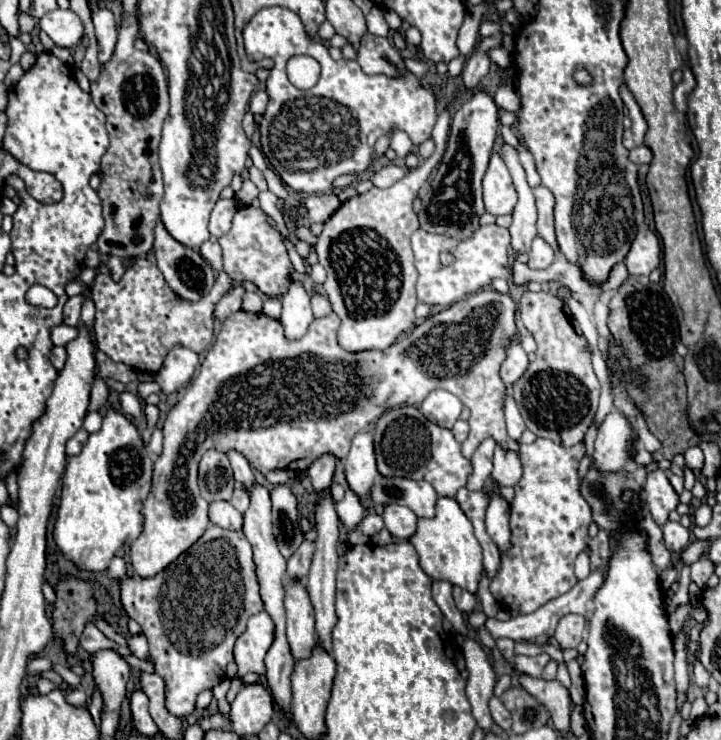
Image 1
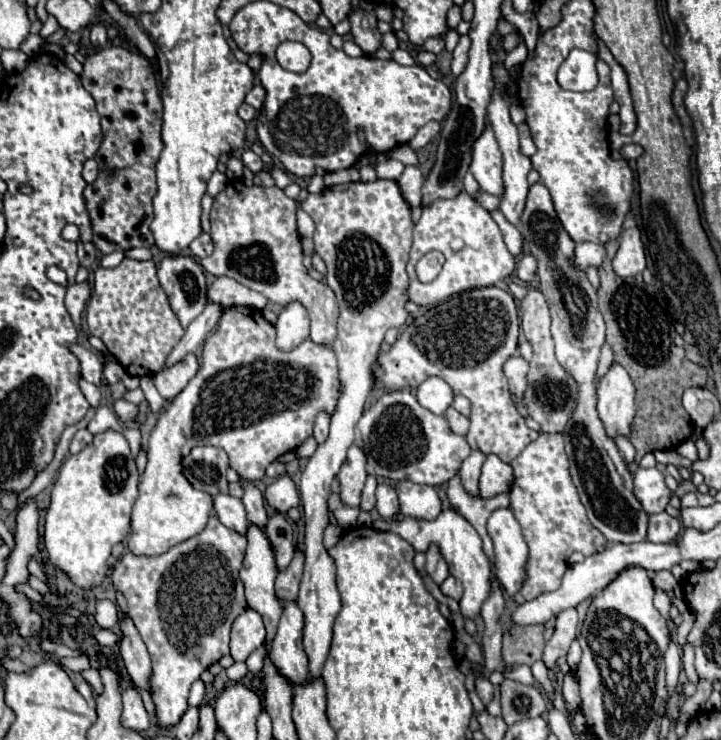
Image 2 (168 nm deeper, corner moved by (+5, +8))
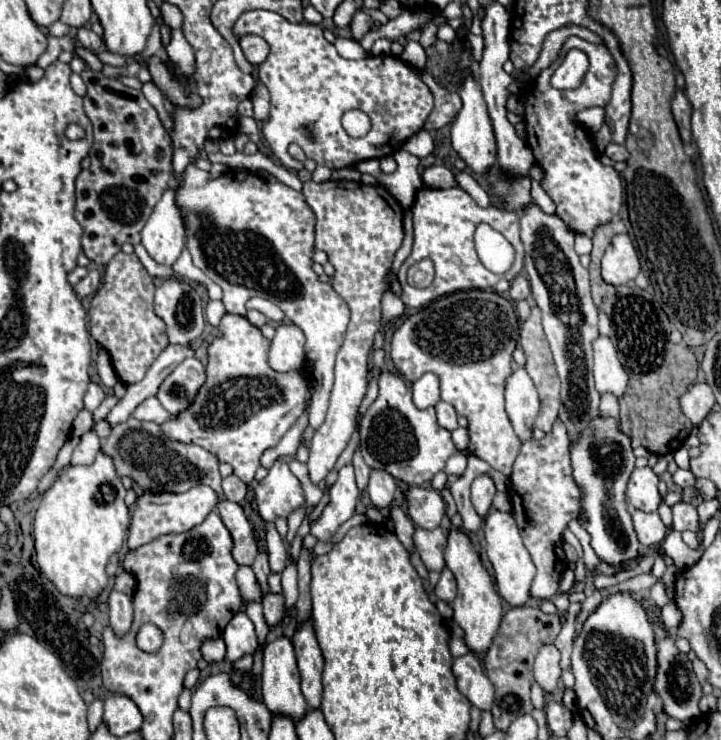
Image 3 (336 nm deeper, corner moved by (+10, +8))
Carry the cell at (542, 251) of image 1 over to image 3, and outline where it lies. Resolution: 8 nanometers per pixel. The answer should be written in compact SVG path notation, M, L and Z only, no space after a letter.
M517 276L513 282L511 282L511 290L509 290L511 298L513 300L521 300L521 298L529 298L531 296L531 286L529 286L529 280L525 276Z

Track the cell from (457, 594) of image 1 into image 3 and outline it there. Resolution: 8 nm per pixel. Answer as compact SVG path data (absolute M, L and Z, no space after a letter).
M445 568L441 572L441 578L439 578L437 586L435 586L435 594L437 594L439 600L443 600L447 604L451 604L455 600L455 596L457 596L457 584L455 584L455 578L453 578L453 574L451 574L449 568Z

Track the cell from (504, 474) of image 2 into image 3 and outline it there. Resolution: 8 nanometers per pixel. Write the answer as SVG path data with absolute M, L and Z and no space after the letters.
M481 474L473 480L473 484L471 484L471 502L473 502L479 516L485 516L489 512L495 492L497 492L497 488L495 488L495 482L493 482L491 476Z

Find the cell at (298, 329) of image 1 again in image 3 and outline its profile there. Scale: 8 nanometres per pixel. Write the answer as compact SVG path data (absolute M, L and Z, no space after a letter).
M281 322L275 330L275 338L271 340L269 364L273 370L297 370L305 362L305 334L297 324Z

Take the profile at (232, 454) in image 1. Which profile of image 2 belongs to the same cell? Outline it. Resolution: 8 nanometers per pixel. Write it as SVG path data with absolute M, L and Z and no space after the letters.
M244 482L244 498L242 498L246 512L248 512L248 520L250 524L266 530L266 522L268 522L268 514L266 514L266 506L264 506L264 496L260 492L258 486L254 486L252 482Z

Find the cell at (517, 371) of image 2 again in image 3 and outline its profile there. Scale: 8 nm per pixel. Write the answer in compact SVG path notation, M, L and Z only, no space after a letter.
M515 368L505 380L505 410L521 440L531 438L531 426L539 412L539 396L523 368Z

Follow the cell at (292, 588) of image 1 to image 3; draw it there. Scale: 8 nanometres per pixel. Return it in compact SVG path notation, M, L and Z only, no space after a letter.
M279 636L277 640L269 642L263 650L261 694L263 694L263 704L275 714L287 714L293 720L299 720L307 712L307 702L301 692L301 676L299 676L299 668L297 668L295 650L287 636Z

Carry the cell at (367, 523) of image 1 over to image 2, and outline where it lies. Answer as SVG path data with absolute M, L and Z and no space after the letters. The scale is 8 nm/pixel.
M368 474L366 486L364 486L364 490L362 490L362 502L360 502L360 508L366 510L366 512L370 512L370 510L374 508L374 504L376 504L376 496L374 496L376 484L378 484L378 482L376 482L376 476L374 476L374 474Z

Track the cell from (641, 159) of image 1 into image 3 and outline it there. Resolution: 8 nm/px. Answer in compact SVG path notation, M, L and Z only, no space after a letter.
M615 142L607 144L605 154L607 154L611 160L615 160L615 162L617 162L617 160L627 160L627 158L629 158L627 148L625 148L625 146L621 146L621 144L615 144Z

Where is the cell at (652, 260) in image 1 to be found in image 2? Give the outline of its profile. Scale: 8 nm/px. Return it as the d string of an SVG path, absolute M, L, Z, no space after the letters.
M628 228L622 232L618 252L612 260L612 268L620 278L628 278L644 272L646 254L644 254L644 244L640 240L638 228Z

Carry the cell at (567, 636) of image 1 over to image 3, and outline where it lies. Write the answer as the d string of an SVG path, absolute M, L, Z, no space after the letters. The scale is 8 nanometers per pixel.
M547 644L539 650L537 658L535 658L535 680L539 682L539 686L545 692L553 692L557 688L557 680L561 676L561 668L559 668L559 650L553 644Z

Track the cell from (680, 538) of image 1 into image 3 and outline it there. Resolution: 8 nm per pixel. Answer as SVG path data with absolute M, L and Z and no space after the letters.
M635 510L631 516L633 516L633 526L635 526L641 546L651 548L651 546L659 546L665 540L669 528L663 524L657 512L647 514L647 512Z

